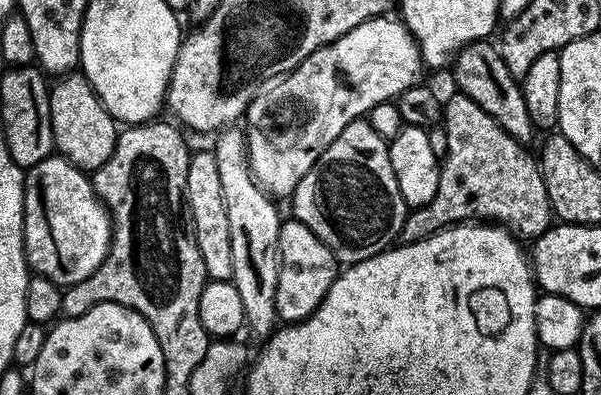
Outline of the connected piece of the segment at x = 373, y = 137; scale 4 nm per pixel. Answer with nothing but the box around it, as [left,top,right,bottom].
[292,119,408,266]

